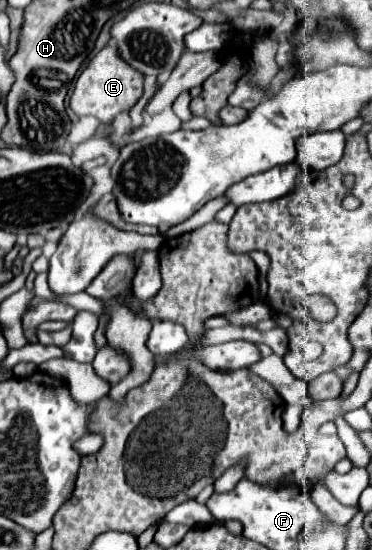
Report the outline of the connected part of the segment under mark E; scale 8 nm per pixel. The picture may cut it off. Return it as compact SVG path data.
M113 45L103 47L91 61L89 65L81 71L81 75L75 81L75 91L71 95L69 107L73 109L75 115L83 117L83 115L93 115L97 117L101 123L109 125L115 115L119 115L121 111L129 111L137 99L143 93L143 75L135 69L131 69L119 55L117 49Z

